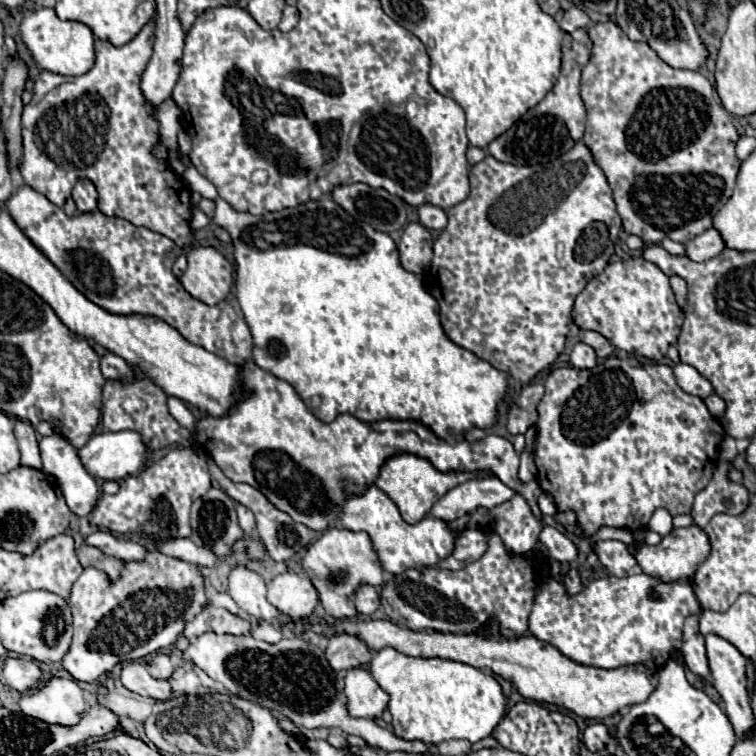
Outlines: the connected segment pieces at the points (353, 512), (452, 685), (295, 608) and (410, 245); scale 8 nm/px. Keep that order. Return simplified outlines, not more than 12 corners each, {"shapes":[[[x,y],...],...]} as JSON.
{"shapes":[[[376,486],[348,494],[336,522],[364,530],[390,574],[452,552],[456,530],[402,520]],[[382,648],[394,734],[478,742],[506,714],[494,676]],[[284,572],[268,584],[268,602],[292,620],[312,616],[310,578]],[[418,222],[404,228],[400,264],[414,274],[432,260],[432,234]]]}

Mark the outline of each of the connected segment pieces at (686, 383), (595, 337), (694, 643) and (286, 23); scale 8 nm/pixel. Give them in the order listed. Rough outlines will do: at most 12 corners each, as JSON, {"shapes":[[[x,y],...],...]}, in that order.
{"shapes":[[[676,364],[678,386],[704,398],[712,384],[690,364]],[[594,330],[580,332],[598,356],[610,356],[614,346],[606,336]],[[684,622],[682,656],[684,664],[710,682],[710,668],[704,636],[692,622]],[[286,6],[278,24],[282,32],[298,24],[298,8]]]}

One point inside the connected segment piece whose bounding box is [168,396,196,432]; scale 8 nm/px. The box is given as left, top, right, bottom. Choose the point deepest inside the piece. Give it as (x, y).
(181, 414)

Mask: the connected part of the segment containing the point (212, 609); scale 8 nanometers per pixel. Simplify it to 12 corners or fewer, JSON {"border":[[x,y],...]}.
{"border":[[206,606],[184,630],[188,640],[204,632],[250,634],[250,618]]}

